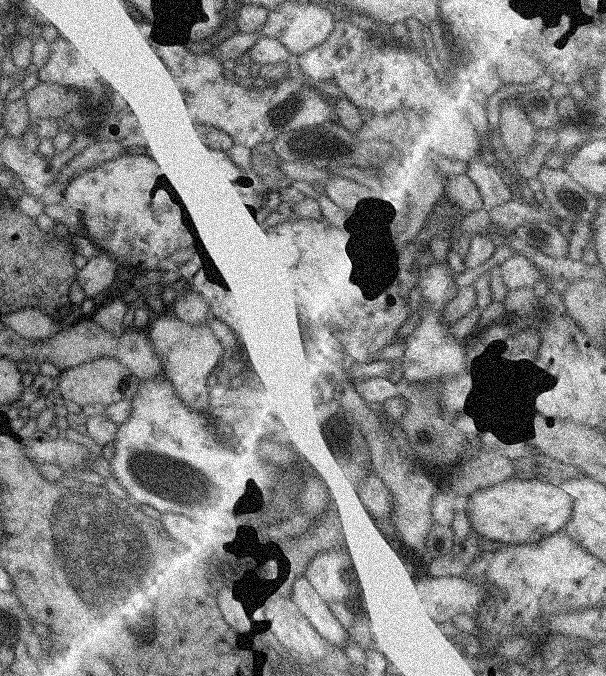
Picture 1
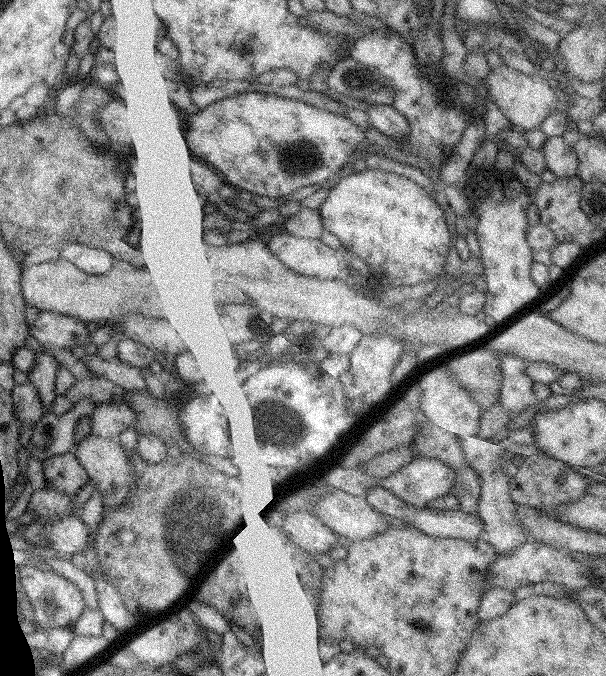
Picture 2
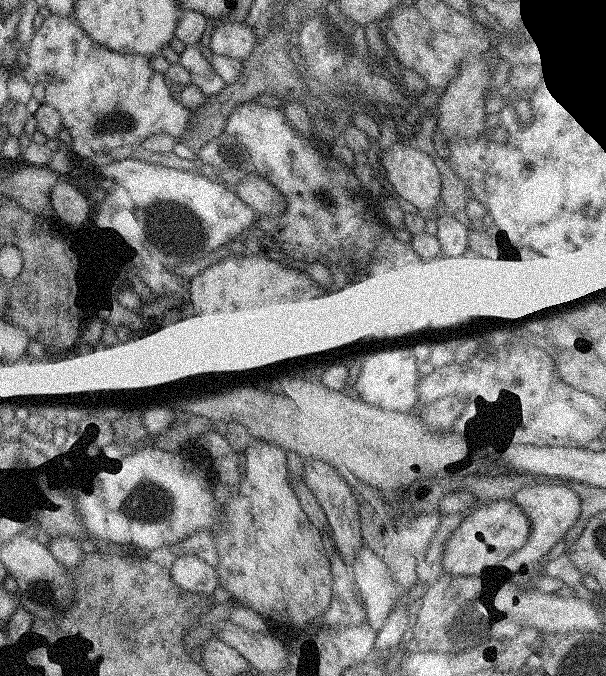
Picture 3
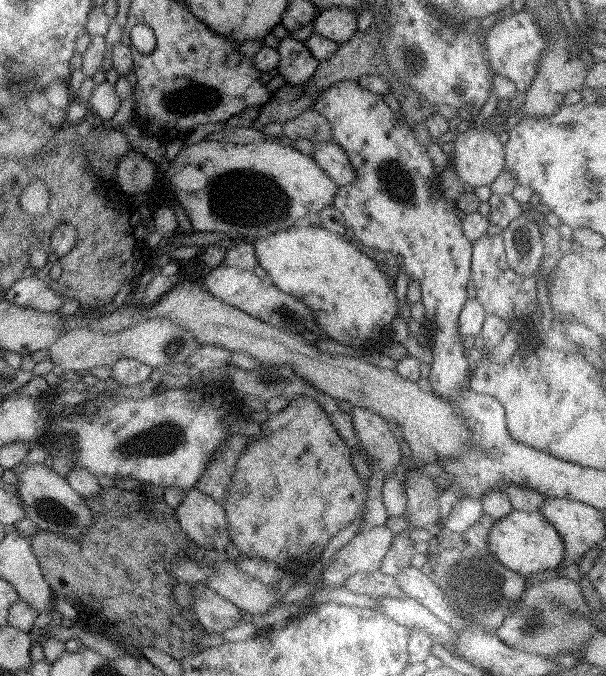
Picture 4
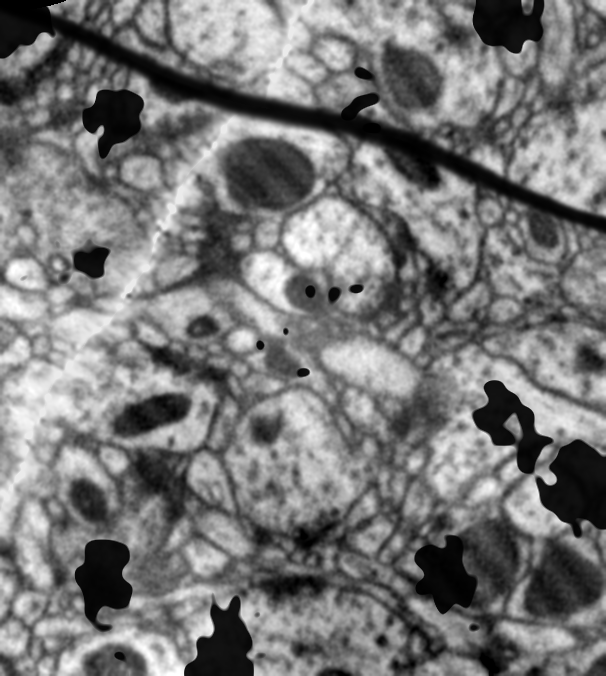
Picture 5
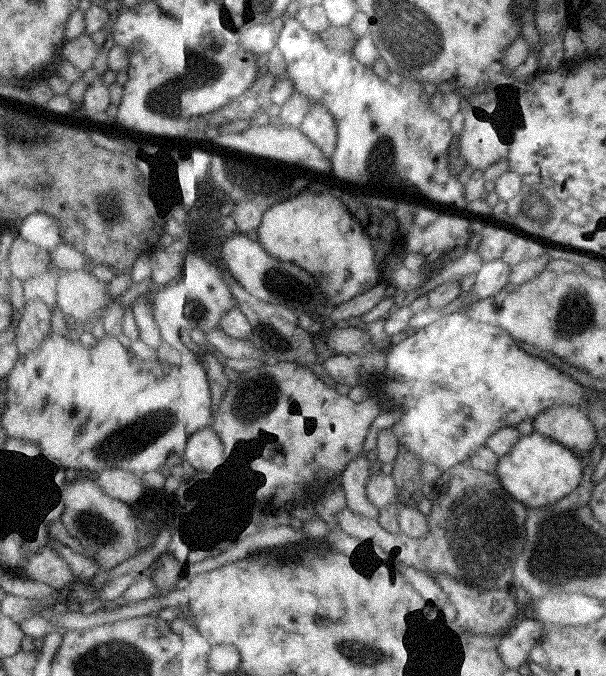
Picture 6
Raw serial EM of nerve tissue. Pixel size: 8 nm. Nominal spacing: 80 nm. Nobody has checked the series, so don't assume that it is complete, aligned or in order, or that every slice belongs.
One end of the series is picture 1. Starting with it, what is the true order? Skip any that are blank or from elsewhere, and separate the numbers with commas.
1, 2, 3, 4, 5, 6

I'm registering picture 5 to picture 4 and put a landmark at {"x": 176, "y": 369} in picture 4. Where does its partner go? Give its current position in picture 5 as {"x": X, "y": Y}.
{"x": 196, "y": 345}

